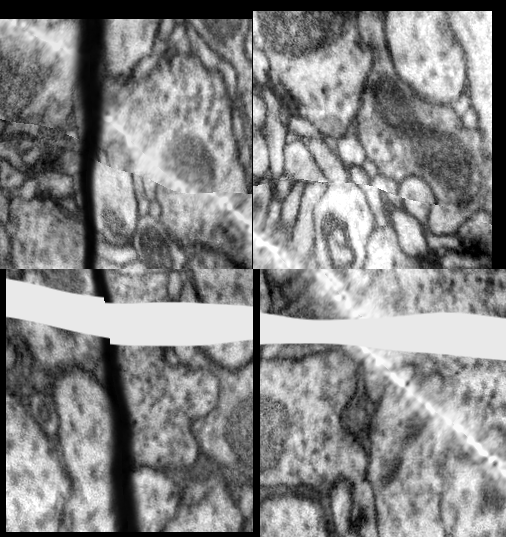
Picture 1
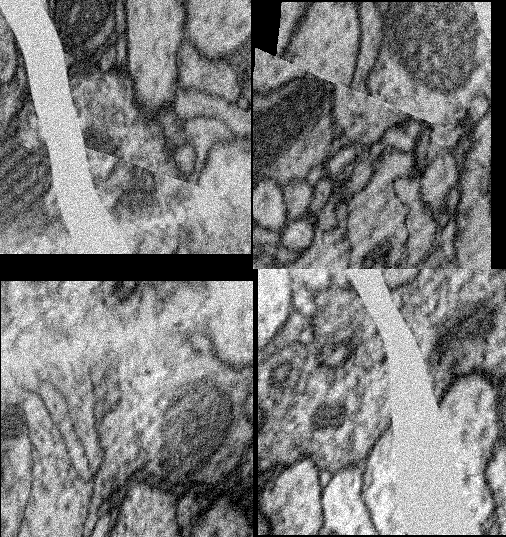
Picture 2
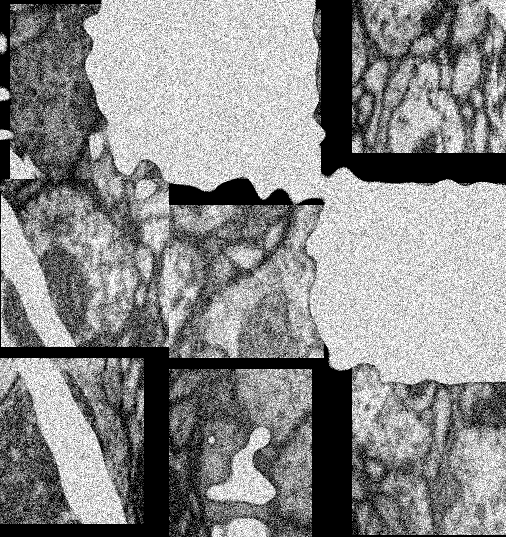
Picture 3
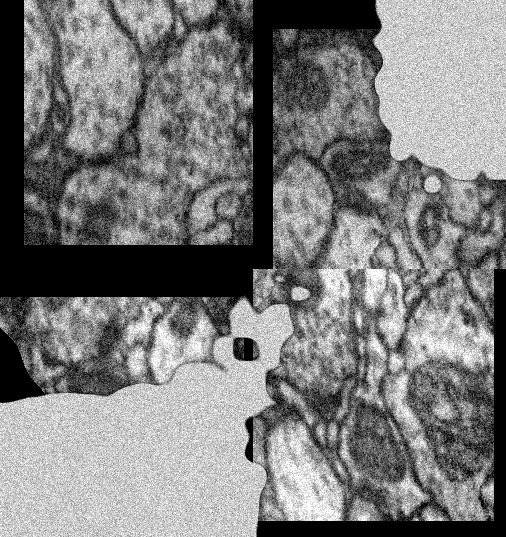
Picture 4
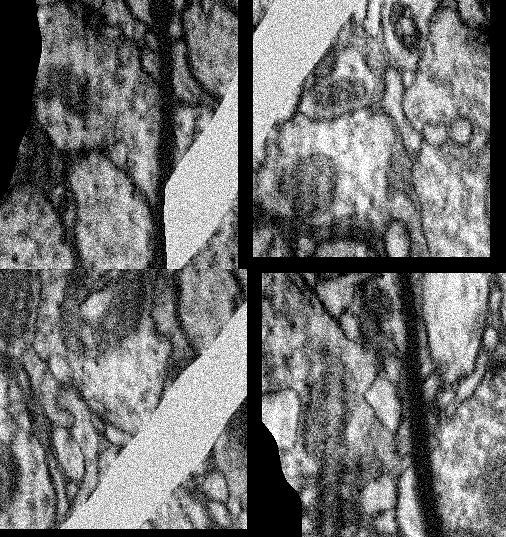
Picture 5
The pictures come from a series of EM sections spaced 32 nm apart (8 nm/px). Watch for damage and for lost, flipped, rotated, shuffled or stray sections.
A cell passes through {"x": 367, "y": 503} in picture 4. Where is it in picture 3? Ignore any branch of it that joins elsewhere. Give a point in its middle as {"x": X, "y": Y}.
{"x": 181, "y": 417}

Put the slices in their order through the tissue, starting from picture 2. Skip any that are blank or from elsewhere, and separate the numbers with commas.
2, 3, 1, 5, 4

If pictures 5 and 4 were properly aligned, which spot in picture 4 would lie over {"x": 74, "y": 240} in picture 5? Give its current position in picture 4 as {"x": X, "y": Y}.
{"x": 59, "y": 76}

